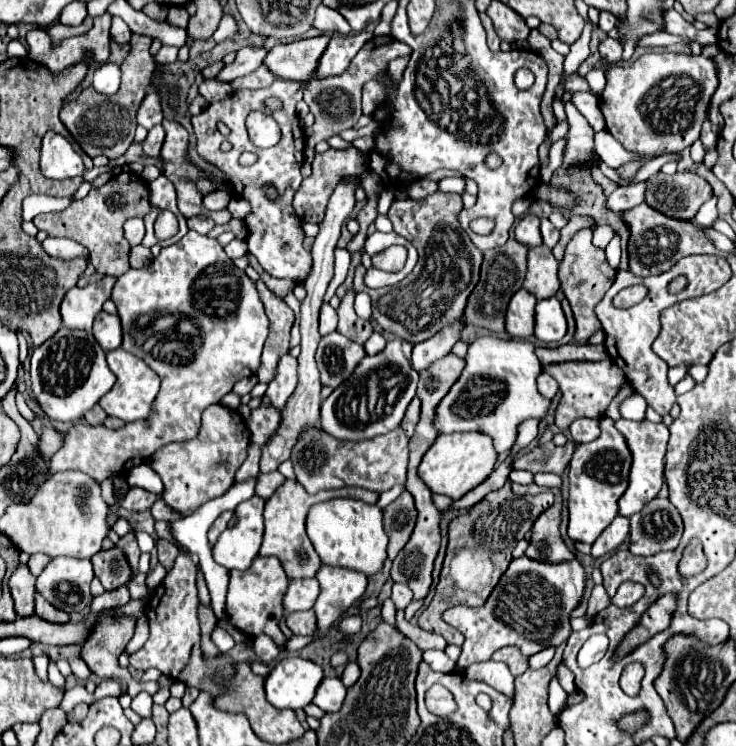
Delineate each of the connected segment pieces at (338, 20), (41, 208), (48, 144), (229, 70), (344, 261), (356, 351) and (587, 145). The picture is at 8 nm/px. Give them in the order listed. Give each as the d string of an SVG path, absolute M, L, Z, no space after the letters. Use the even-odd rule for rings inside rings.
M325 5L317 7L313 27L319 29L321 33L339 33L339 35L349 35L351 33L351 27L345 21L345 17L339 15L335 9L329 9Z
M29 195L23 201L23 219L31 221L35 215L40 213L55 213L67 209L73 202L72 197L51 197L47 195Z
M55 131L45 133L41 141L41 173L45 177L71 179L83 175L87 181L93 181L103 171L113 171L113 175L117 175L117 171L125 171L125 167L93 167L93 173L85 175L83 161L71 143Z
M241 47L237 51L237 59L231 65L225 65L219 71L217 79L219 81L231 81L235 77L249 75L263 63L265 57L267 57L267 49L265 47Z
M335 247L335 277L329 283L329 289L325 293L325 301L329 301L337 293L337 289L345 283L347 273L349 273L349 265L351 265L349 251L347 249L341 249L341 247Z
M337 331L325 335L315 353L315 361L321 373L321 385L337 389L353 375L363 357L367 357L363 345Z
M573 101L565 103L567 121L569 121L569 133L567 137L567 149L565 149L565 161L563 167L569 167L579 161L595 161L597 165L597 153L593 149L593 129L587 123L587 119L579 113L579 109L573 105Z

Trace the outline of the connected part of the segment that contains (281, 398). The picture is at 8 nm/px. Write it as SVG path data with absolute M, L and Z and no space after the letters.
M285 354L279 360L275 378L272 381L269 381L265 396L271 399L271 405L273 405L275 409L279 409L279 411L283 411L283 407L285 407L287 399L291 397L293 391L295 391L297 387L298 384L297 368L298 368L297 359L289 354Z

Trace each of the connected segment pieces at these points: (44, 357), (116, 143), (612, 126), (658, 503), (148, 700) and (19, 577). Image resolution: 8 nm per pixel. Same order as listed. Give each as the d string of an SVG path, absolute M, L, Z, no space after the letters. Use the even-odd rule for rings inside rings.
M61 327L47 343L31 355L31 387L37 403L53 421L77 421L91 411L99 399L115 385L115 375L107 367L105 351L93 333Z
M131 35L131 51L125 57L125 61L121 63L121 87L117 93L113 95L103 95L99 91L95 91L93 87L87 87L79 93L77 99L73 101L65 101L61 107L61 121L63 125L69 129L69 133L73 135L73 139L79 143L79 147L95 157L95 155L107 155L109 159L115 159L119 155L123 155L127 151L127 147L133 143L135 137L135 113L139 103L143 101L145 93L147 93L147 85L149 85L149 77L155 69L155 63L149 55L149 47L151 47L151 39L145 35Z
M647 53L631 65L611 65L605 71L605 77L607 87L599 97L599 107L605 115L607 129L627 151L641 155L645 161L651 161L663 153L679 153L699 139L707 107L719 85L713 59L685 53Z
M655 497L639 513L631 517L631 545L633 555L655 555L659 551L675 549L681 541L683 523L669 499Z
M141 691L139 695L133 697L131 709L133 709L137 715L141 715L143 719L151 719L151 717L153 717L153 711L151 711L151 709L153 709L153 697L151 697L149 693Z
M19 565L17 571L11 575L9 589L15 601L15 611L19 617L29 617L35 615L35 577L29 573L27 565Z

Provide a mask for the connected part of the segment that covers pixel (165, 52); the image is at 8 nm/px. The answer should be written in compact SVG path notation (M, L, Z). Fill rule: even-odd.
M163 45L161 49L159 49L159 53L157 53L157 61L159 63L171 63L171 61L177 60L178 48L174 46Z

